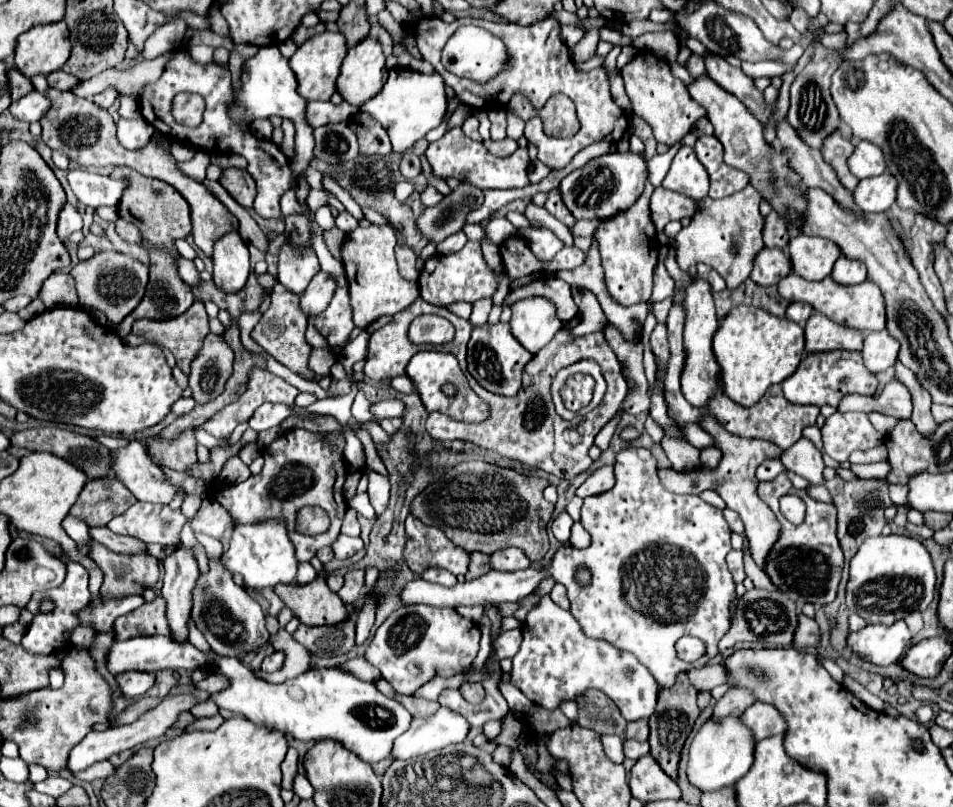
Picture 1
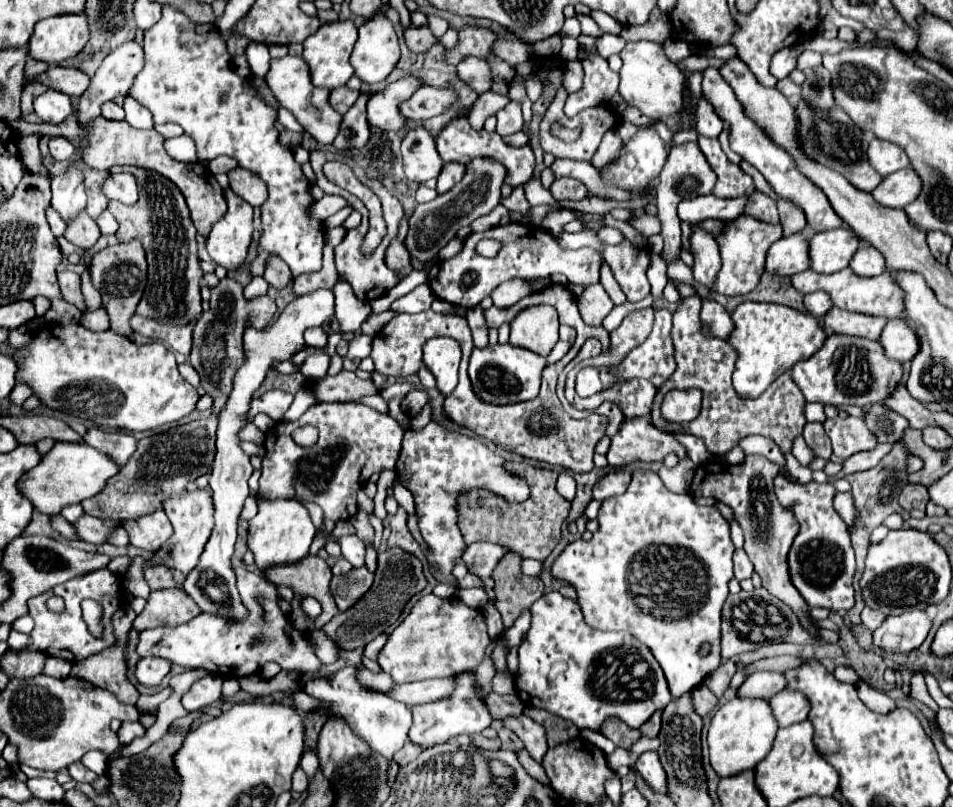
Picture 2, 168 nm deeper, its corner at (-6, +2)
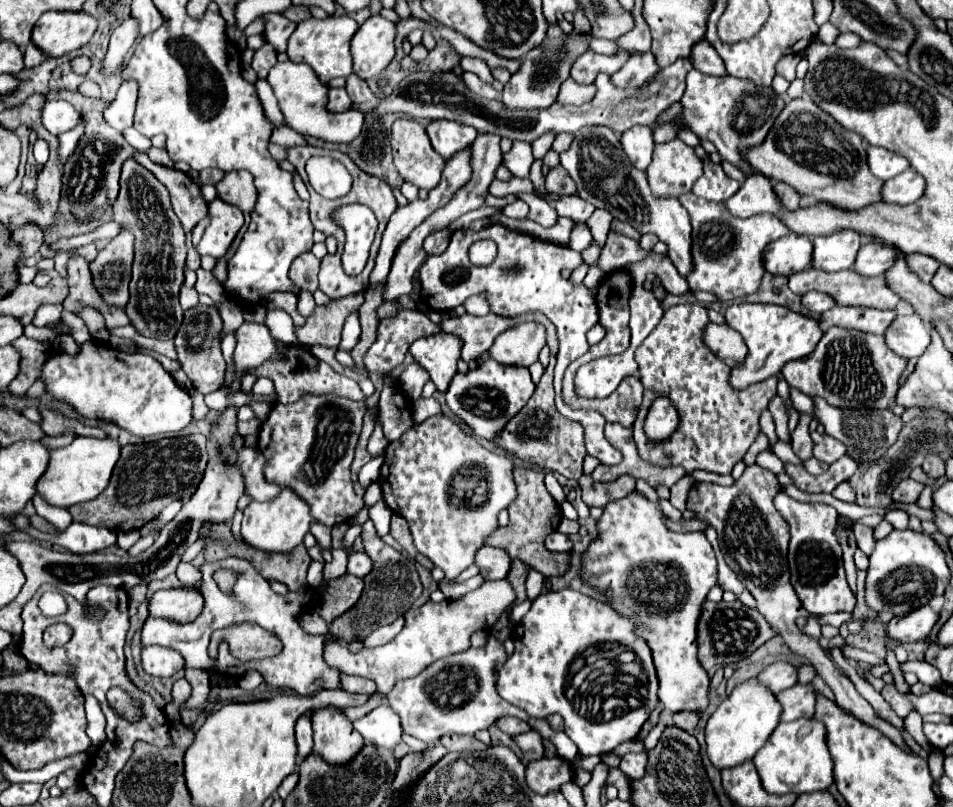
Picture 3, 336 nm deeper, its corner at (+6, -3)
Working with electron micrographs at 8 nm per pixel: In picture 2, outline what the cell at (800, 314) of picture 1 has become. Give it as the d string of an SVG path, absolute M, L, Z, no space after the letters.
M816 291L816 293L808 293L804 297L804 305L806 305L810 315L822 317L832 307L832 301L830 301L830 297L824 291Z

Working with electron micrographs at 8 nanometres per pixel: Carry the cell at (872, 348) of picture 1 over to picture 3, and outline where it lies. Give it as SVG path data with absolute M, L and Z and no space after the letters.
M918 314L898 316L886 332L886 344L902 358L918 358L930 344L930 332Z

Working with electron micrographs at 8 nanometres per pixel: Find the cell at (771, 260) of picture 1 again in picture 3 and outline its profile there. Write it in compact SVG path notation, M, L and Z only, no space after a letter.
M788 234L768 246L764 266L772 274L790 276L808 268L812 262L812 240L800 234Z

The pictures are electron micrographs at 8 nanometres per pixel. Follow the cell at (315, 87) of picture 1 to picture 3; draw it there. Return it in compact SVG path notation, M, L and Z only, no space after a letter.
M328 16L326 20L316 18L302 20L288 40L288 56L292 62L310 64L322 82L328 82L338 76L346 78L354 72L350 56L350 40L356 34L356 30L358 24L350 16Z

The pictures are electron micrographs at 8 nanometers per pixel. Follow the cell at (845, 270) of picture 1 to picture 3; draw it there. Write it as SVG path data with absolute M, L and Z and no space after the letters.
M868 242L858 250L858 258L852 270L856 270L862 276L880 276L892 268L892 264L896 262L896 254L898 250L892 246Z

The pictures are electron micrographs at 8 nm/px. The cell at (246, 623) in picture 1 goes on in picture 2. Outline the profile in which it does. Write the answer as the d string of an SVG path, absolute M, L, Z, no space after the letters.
M320 289L320 291L312 291L308 295L296 297L292 303L288 303L288 307L282 311L278 321L270 329L260 331L260 329L248 327L244 331L246 361L234 377L234 389L230 393L226 407L220 413L216 431L216 449L218 451L216 451L216 459L214 459L214 471L210 477L210 487L214 491L212 499L214 499L216 525L212 529L212 535L206 543L206 549L204 549L198 565L192 569L192 573L184 581L184 591L188 591L188 595L196 601L196 605L202 609L202 613L220 615L228 621L244 621L248 617L248 609L244 607L240 593L236 589L232 555L234 555L234 543L236 543L236 523L238 523L238 515L242 511L244 499L250 495L248 479L250 479L254 467L250 465L250 457L246 453L242 453L236 433L242 429L242 425L246 425L246 413L248 413L252 393L264 381L270 365L274 361L286 361L292 355L296 355L298 351L302 351L306 347L306 343L302 339L304 331L308 327L324 325L324 321L328 321L332 315L334 315L334 291Z

